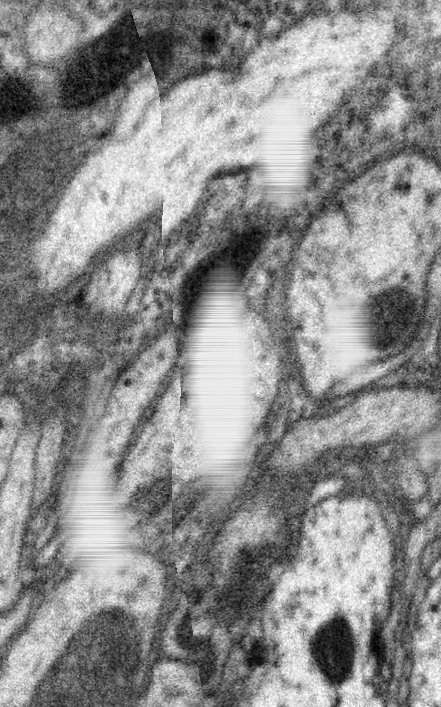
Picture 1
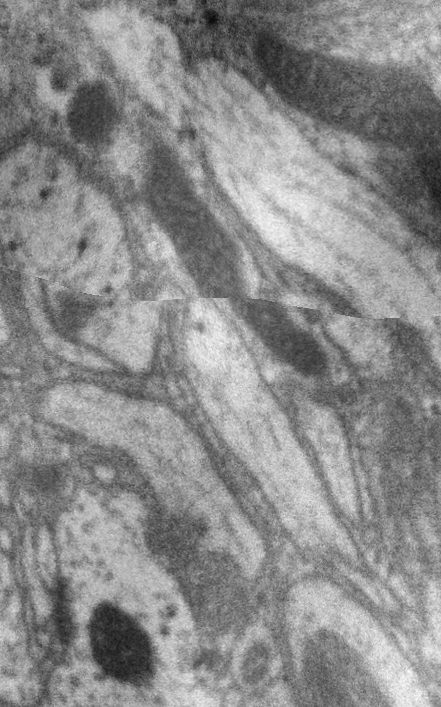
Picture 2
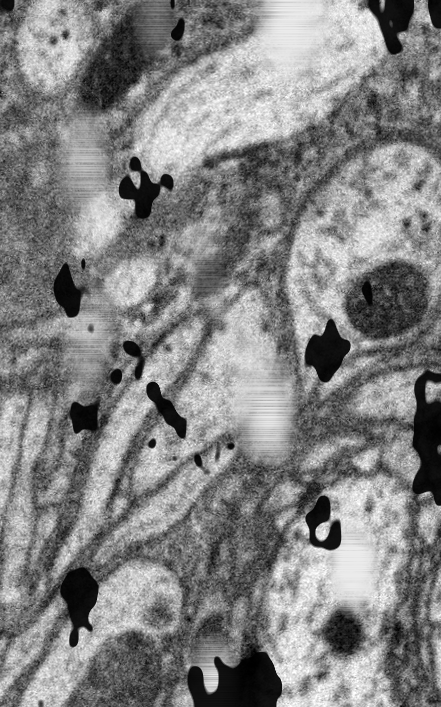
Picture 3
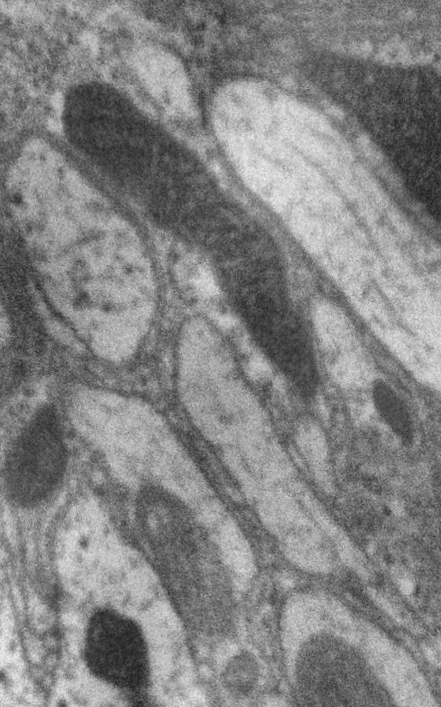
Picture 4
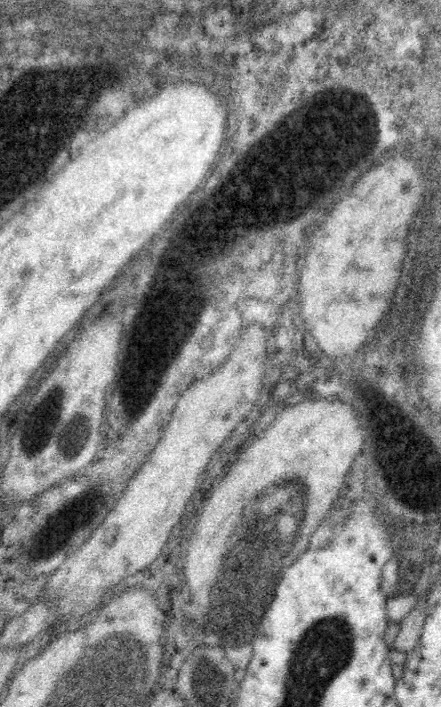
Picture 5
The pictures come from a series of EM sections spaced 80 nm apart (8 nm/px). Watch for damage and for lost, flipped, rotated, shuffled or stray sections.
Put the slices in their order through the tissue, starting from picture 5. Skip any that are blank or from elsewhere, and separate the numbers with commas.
5, 4, 2, 1, 3

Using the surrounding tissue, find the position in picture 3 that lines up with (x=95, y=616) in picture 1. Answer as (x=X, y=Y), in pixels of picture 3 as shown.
(x=113, y=640)

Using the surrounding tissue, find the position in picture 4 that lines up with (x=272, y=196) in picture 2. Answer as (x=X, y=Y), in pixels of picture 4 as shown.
(x=302, y=189)

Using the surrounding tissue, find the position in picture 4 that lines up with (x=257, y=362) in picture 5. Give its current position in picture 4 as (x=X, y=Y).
(x=188, y=368)

